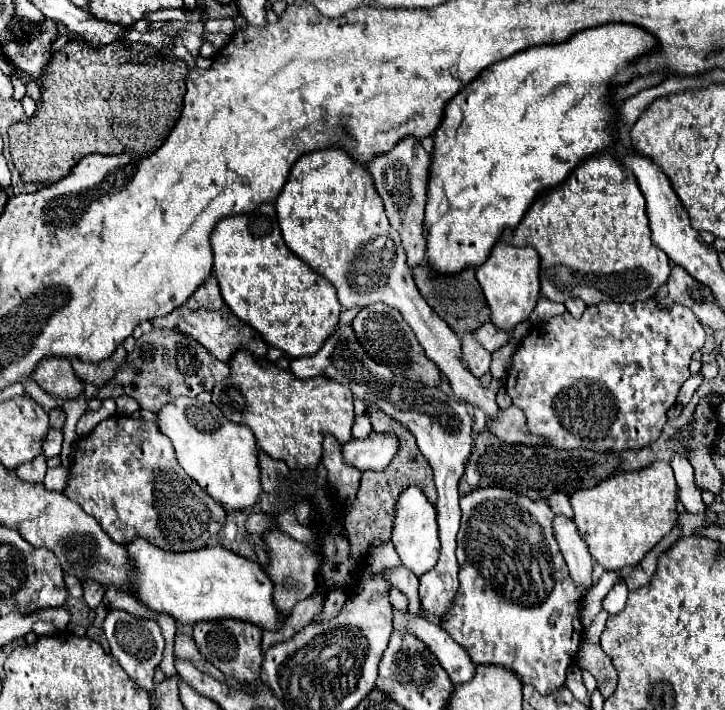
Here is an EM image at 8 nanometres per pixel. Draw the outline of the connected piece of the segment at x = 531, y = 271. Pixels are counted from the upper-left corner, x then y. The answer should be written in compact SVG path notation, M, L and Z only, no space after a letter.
M498 242L488 260L476 270L478 282L484 290L486 302L492 310L492 322L498 328L512 330L516 324L528 320L540 298L540 256L532 246L508 246Z

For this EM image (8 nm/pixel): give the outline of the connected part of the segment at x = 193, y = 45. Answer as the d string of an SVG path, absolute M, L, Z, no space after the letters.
M182 32L182 40L184 40L186 50L196 58L200 52L200 46L202 46L202 38L196 34L190 34L190 32Z

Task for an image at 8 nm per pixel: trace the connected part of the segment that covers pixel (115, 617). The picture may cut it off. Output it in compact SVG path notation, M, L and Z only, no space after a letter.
M110 610L106 620L104 620L104 634L110 642L112 648L112 656L120 662L120 666L124 668L124 672L144 690L152 692L154 690L154 672L158 668L158 664L162 662L162 652L164 652L164 636L160 626L154 620L148 618L136 618L132 614L128 614L126 610Z

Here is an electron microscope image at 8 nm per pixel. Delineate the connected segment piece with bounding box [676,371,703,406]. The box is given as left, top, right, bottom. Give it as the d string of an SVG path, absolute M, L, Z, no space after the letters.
M701 371L697 375L686 380L678 393L676 403L683 406L688 404L702 382L703 377L701 375Z

